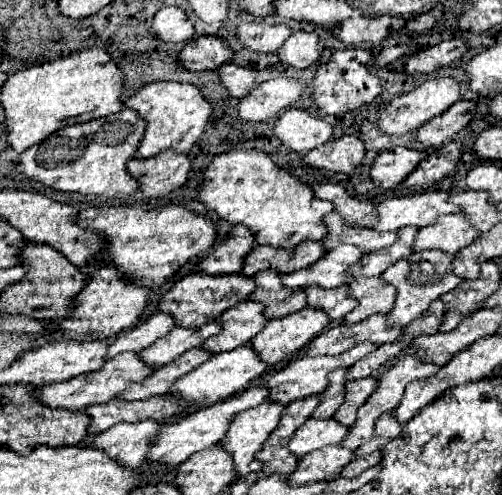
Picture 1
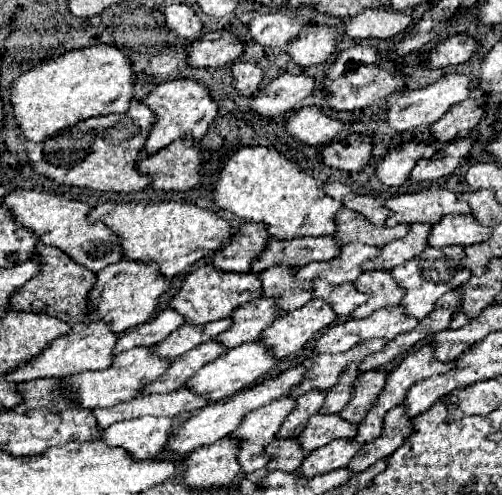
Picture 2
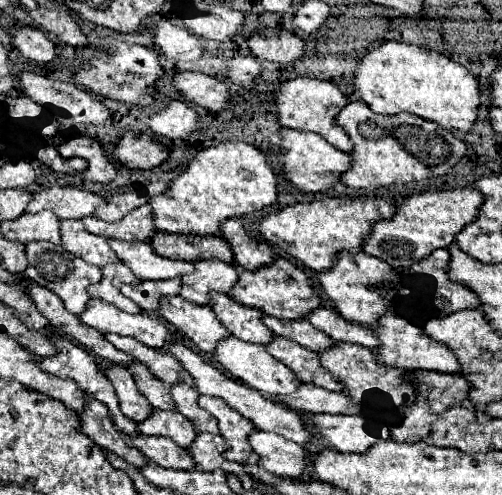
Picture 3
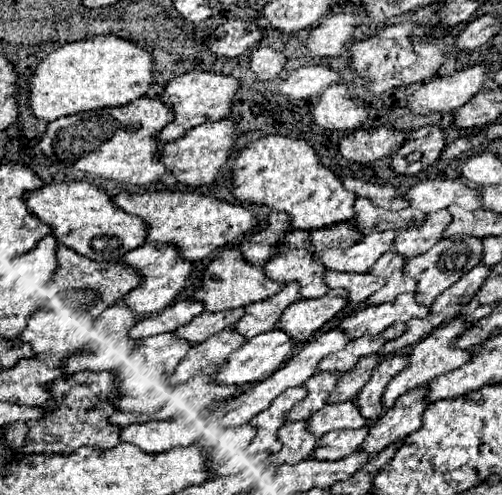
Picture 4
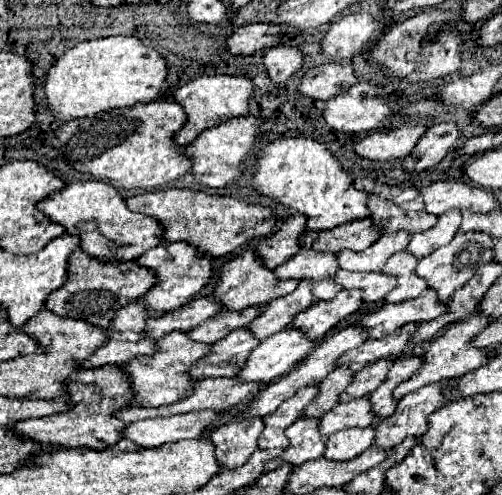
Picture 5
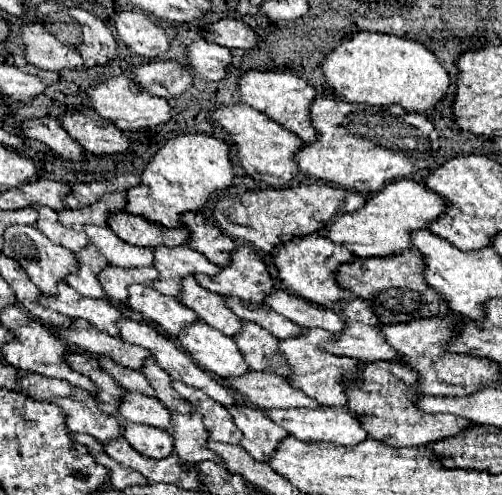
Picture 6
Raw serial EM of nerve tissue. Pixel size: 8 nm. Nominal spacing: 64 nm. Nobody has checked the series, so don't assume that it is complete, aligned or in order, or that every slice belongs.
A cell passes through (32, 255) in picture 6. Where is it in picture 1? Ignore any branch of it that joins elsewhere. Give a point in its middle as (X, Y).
(424, 277)

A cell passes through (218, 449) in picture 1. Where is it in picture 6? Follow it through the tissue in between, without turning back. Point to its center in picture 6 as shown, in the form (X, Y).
(259, 436)

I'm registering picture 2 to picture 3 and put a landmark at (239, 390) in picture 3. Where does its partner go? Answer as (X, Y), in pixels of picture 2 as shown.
(262, 390)

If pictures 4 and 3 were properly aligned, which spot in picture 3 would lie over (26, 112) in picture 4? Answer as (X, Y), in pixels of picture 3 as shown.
(471, 116)

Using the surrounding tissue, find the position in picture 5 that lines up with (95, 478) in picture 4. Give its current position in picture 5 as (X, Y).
(91, 474)

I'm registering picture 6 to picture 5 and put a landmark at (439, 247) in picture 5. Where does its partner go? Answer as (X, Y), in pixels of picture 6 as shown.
(62, 247)

